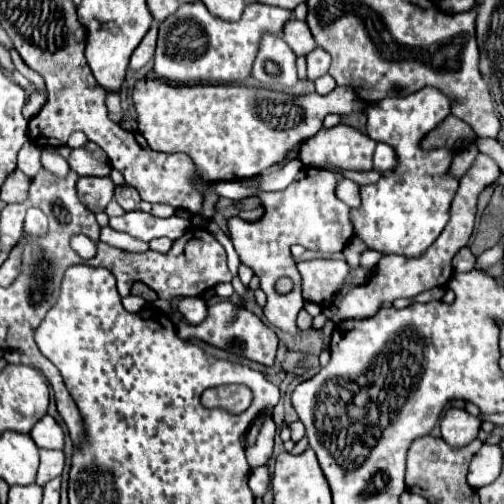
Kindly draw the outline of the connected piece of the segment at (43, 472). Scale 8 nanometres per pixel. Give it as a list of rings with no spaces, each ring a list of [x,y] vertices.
[[[41,449],[41,465],[39,465],[39,473],[37,473],[37,485],[45,485],[49,479],[61,475],[63,467],[65,467],[63,451]]]

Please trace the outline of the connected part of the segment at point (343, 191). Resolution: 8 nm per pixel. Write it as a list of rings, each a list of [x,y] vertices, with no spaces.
[[[339,177],[335,185],[335,195],[349,207],[359,207],[359,183],[349,177]]]

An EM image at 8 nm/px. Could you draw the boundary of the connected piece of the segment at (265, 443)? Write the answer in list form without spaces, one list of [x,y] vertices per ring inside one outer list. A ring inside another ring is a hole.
[[[270,416],[263,422],[261,431],[257,437],[257,443],[245,449],[246,459],[249,461],[251,467],[259,467],[259,465],[265,465],[269,461],[269,457],[273,453],[274,437],[275,423]]]

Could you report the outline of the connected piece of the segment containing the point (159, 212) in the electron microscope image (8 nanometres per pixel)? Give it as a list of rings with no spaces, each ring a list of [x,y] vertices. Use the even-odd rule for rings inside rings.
[[[143,201],[143,203],[139,205],[139,209],[151,213],[151,215],[155,215],[155,217],[171,217],[171,215],[175,215],[175,209],[171,209],[169,205],[151,205],[151,203],[145,203],[145,201]]]

